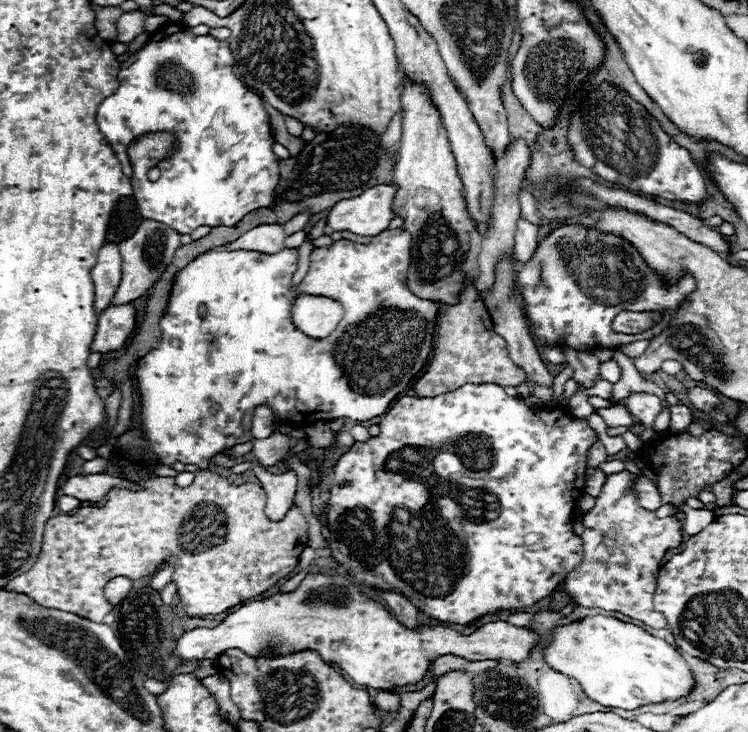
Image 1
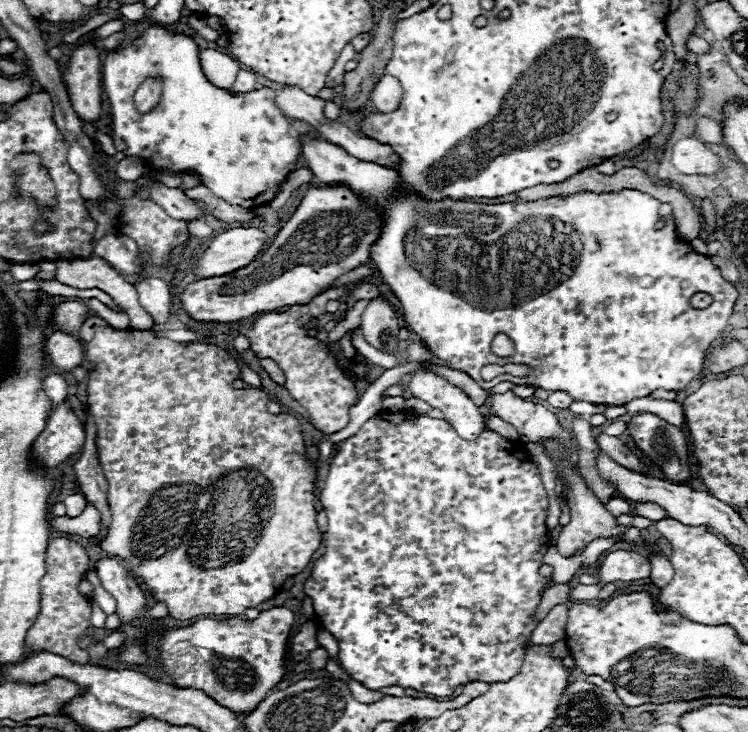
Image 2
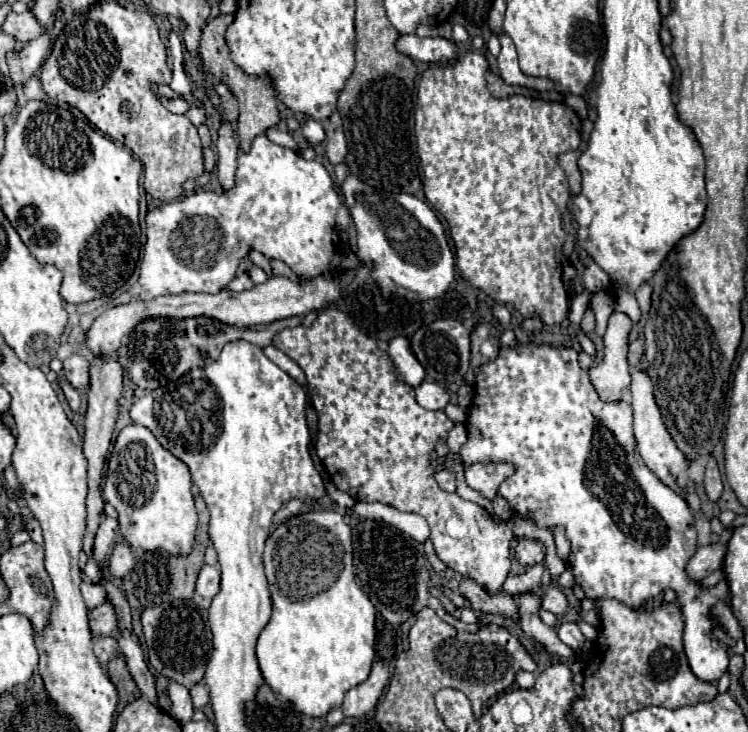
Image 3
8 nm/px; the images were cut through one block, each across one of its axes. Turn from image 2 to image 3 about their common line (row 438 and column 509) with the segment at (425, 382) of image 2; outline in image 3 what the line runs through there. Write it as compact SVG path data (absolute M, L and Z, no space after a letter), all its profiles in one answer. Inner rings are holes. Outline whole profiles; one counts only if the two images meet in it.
M474 464L466 470L466 484L484 498L494 500L500 482L508 478L512 470L510 464Z

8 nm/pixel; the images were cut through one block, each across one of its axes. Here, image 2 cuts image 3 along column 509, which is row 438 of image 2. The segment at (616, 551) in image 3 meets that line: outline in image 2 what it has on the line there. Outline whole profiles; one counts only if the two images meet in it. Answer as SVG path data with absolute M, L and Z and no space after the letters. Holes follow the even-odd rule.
M380 412L354 436L344 440L330 462L320 502L328 518L328 530L324 534L326 552L316 560L312 574L304 584L304 592L312 598L320 626L338 640L338 660L352 680L360 682L368 690L402 686L434 696L450 696L458 686L470 684L472 680L492 684L510 680L516 672L520 672L528 652L528 640L538 624L534 614L550 582L550 578L538 574L542 556L548 550L548 496L542 486L538 466L528 460L520 442L508 442L490 430L484 430L476 440L464 440L446 420L418 416L412 412Z

